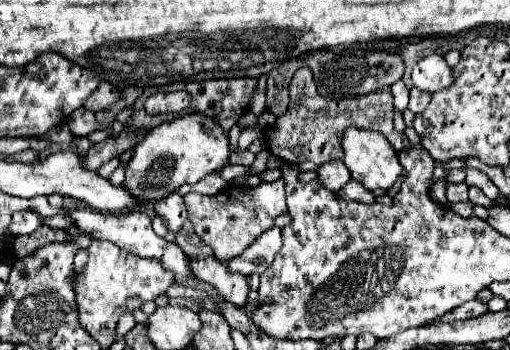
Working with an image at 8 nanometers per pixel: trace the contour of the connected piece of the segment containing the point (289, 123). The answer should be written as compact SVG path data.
M300 68L294 74L292 84L290 84L288 110L282 116L278 116L276 122L266 130L266 146L268 146L268 152L272 152L276 158L282 158L290 164L300 164L304 160L310 160L314 164L326 164L330 160L342 158L340 140L342 140L342 132L350 126L382 132L396 152L404 148L406 144L410 144L404 134L394 130L390 88L382 88L382 90L356 96L356 98L328 100L316 92L310 68Z

